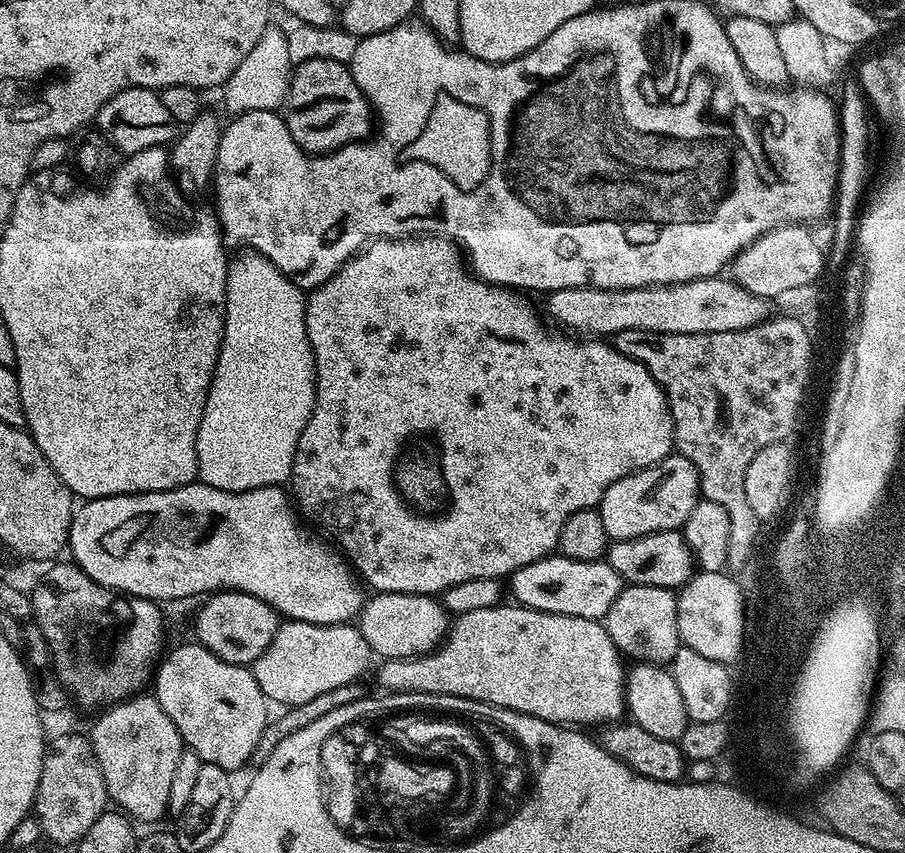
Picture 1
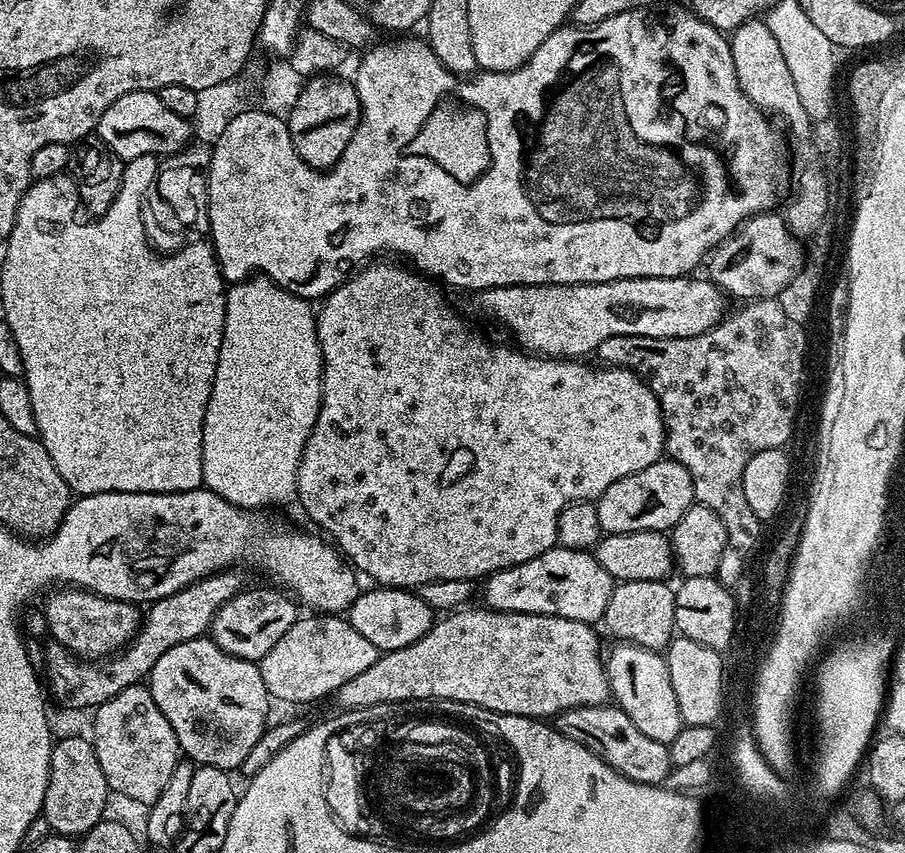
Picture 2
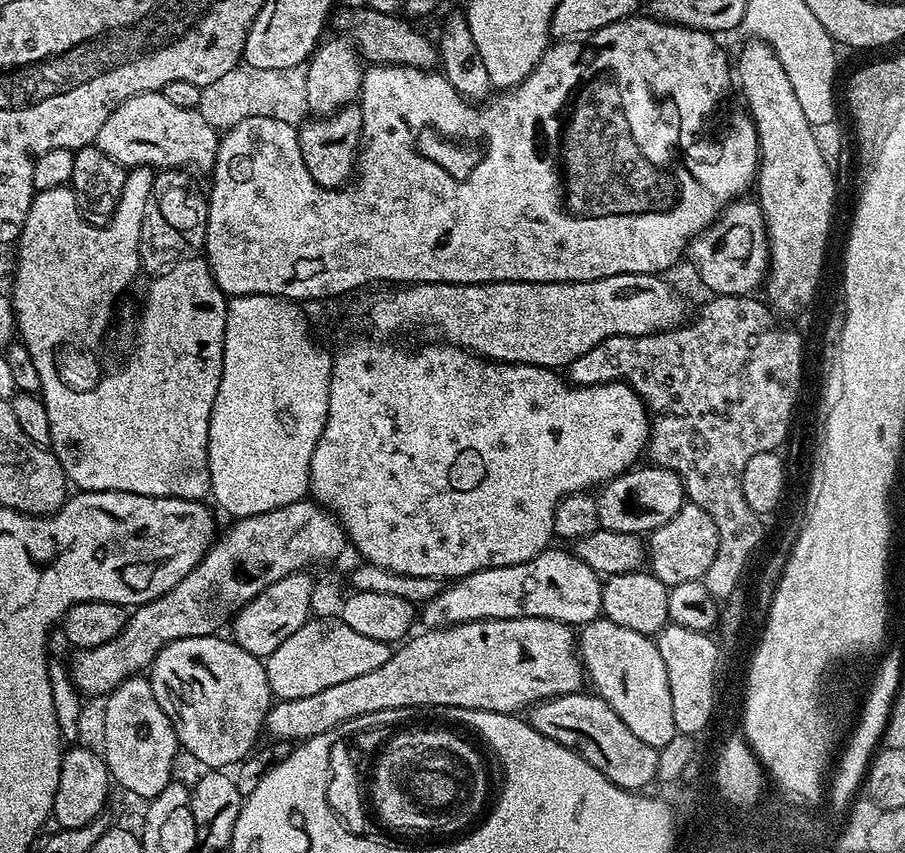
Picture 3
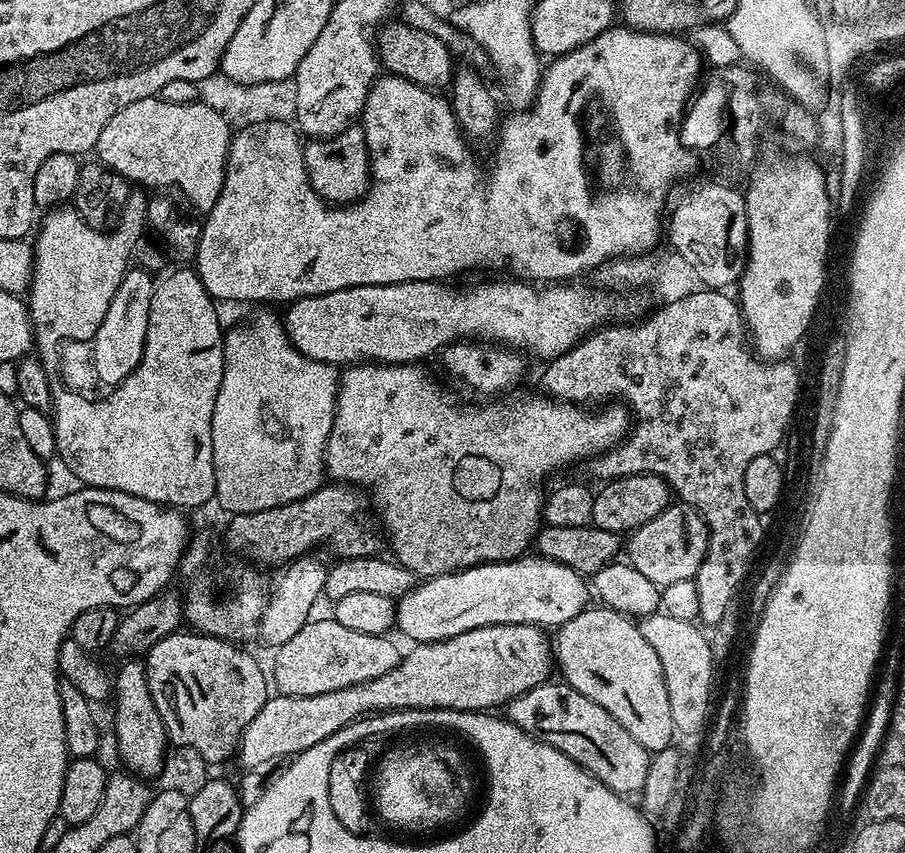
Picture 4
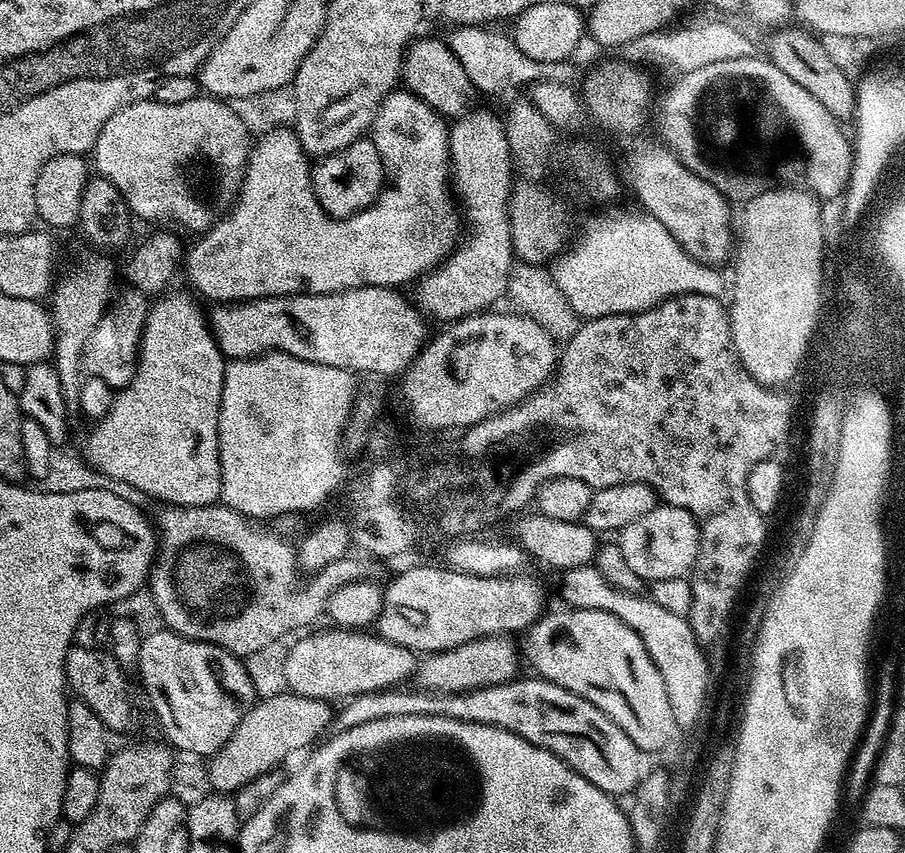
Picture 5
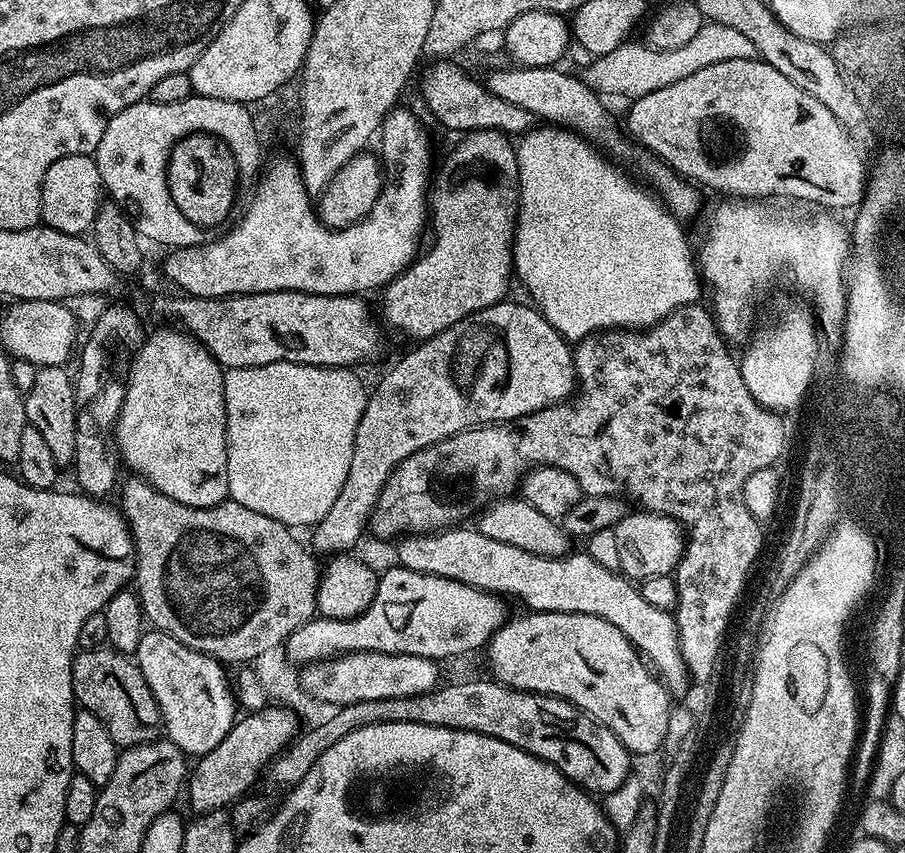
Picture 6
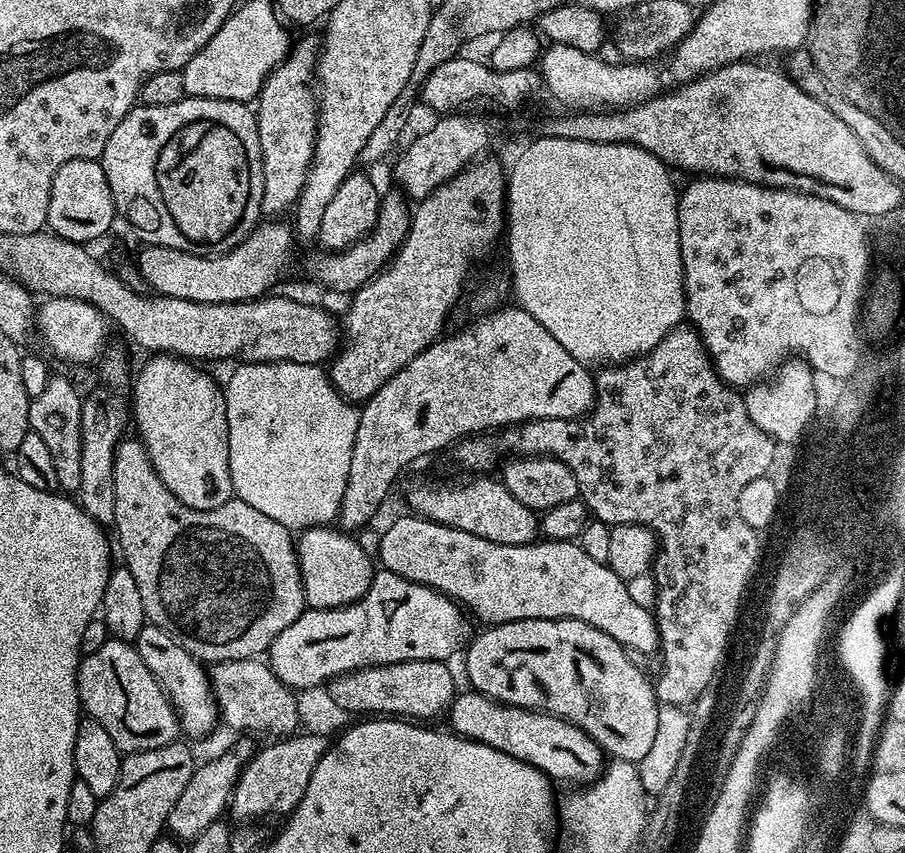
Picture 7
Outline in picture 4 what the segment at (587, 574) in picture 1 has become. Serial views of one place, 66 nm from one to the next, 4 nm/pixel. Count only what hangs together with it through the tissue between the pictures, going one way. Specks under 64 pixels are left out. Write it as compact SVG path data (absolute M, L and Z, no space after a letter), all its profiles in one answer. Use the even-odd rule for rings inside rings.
M525 554L519 560L503 560L501 564L476 564L473 568L421 579L415 588L395 601L395 627L398 632L400 628L401 634L409 636L416 644L438 642L454 638L454 634L466 634L466 630L499 624L534 624L552 630L582 614L589 604L590 584L580 573L570 570L570 566L562 566L562 562L548 560L545 556Z

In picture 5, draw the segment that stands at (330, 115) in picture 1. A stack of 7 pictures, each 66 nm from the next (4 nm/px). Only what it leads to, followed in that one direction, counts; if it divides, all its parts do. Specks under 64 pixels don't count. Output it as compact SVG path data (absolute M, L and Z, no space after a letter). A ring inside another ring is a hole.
M368 138L356 140L350 146L346 146L329 156L319 157L313 164L316 165L311 165L310 168L312 192L318 198L320 209L328 216L333 216L336 220L345 220L362 210L366 210L379 198L386 187L382 158L378 158L378 146L374 146L371 139Z

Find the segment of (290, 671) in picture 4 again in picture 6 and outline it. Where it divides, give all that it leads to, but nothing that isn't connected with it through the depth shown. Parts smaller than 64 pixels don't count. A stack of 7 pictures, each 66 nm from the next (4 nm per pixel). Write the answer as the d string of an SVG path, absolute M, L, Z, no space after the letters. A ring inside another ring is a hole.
M346 652L342 656L330 656L313 660L299 669L300 685L305 692L322 702L350 706L354 702L374 702L374 698L406 698L431 692L441 683L441 665L434 660L418 658L414 654L386 654L385 652Z

